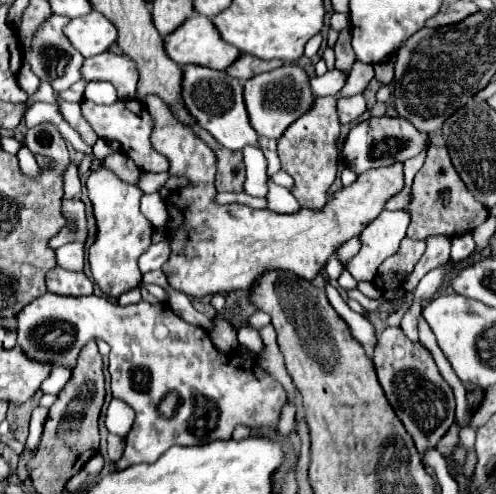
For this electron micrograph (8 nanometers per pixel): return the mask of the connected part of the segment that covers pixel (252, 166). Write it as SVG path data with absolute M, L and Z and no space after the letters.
M255 146L243 148L245 156L245 168L247 168L247 180L245 180L245 194L263 198L267 194L267 160L263 152Z

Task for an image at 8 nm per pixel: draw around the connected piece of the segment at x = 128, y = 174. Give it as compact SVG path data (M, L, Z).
M115 152L107 158L103 158L103 164L105 164L105 168L111 168L117 176L123 176L123 180L131 182L131 184L137 184L137 180L143 174L143 170L137 168L135 162L129 156L125 156L123 152Z

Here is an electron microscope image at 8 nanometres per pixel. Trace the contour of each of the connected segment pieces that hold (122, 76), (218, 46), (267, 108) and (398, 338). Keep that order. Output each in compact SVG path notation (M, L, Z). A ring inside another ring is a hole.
M101 52L93 58L87 58L83 68L83 80L107 80L117 88L119 98L129 100L135 98L137 92L137 64L125 56L115 52Z
M191 16L183 26L179 26L171 36L167 36L165 50L179 66L197 64L197 66L207 66L213 70L227 70L239 58L239 50L227 44L223 38L219 38L215 24L207 16Z
M283 64L277 70L259 74L245 82L245 106L251 120L251 126L259 136L279 138L289 124L293 124L301 114L311 108L313 94L309 88L309 76L303 68L295 64Z
M385 328L381 334L377 334L373 364L389 404L403 422L405 430L411 434L419 454L425 456L425 452L433 450L455 422L455 398L451 386L439 374L431 352L423 348L423 344L405 338L401 328ZM401 376L411 376L411 380L401 380Z

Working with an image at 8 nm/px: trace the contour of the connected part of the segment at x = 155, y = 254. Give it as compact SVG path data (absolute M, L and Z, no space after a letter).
M163 238L161 242L157 244L151 244L149 250L139 258L139 270L145 274L149 270L155 270L155 268L161 268L167 260L167 256L171 254L171 248L167 244L167 238Z

